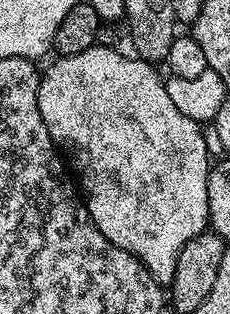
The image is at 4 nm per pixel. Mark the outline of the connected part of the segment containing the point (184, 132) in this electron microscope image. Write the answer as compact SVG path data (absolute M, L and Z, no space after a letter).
M93 46L82 50L82 54L53 59L53 64L48 69L43 69L40 78L38 110L42 114L42 122L46 122L46 130L50 130L50 138L55 142L57 149L61 153L69 152L72 155L73 165L71 164L71 167L74 169L79 191L82 193L84 203L88 205L88 213L94 226L98 226L100 233L114 246L138 257L142 266L146 266L146 270L155 278L157 284L168 286L174 278L174 266L178 266L178 254L182 254L182 246L186 246L190 238L202 234L209 227L206 186L208 185L210 157L204 141L204 128L196 121L186 118L186 114L178 111L170 94L166 94L166 83L162 76L160 80L159 74L152 69L155 67L147 60L141 60L132 54L127 55L123 56L116 48Z

